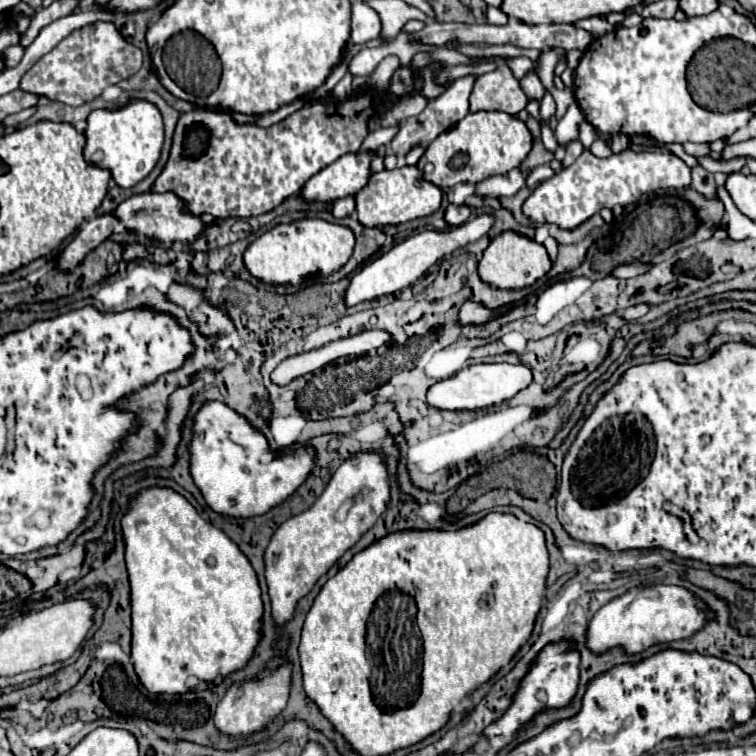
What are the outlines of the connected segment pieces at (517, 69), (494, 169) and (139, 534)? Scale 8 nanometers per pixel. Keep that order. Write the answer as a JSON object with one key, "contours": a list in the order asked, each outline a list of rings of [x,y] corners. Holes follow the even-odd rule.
{"contours":[[[[518,56],[514,58],[505,58],[503,57],[503,62],[512,68],[512,72],[516,74],[516,78],[520,80],[526,72],[530,72],[532,70],[532,60],[530,58],[526,58],[526,56]]],[[[470,112],[454,128],[442,132],[420,156],[416,168],[422,176],[440,186],[452,188],[458,182],[482,182],[494,174],[506,174],[508,170],[522,164],[532,148],[532,136],[520,118],[504,112]]],[[[150,486],[142,488],[136,496],[130,498],[128,508],[120,520],[122,524],[122,538],[124,538],[124,558],[128,566],[128,576],[130,576],[130,586],[132,586],[132,660],[134,660],[134,670],[142,682],[142,686],[152,692],[152,694],[184,694],[186,692],[186,678],[196,676],[202,682],[208,682],[210,688],[218,686],[228,674],[242,670],[250,658],[254,656],[258,642],[262,638],[262,616],[264,616],[264,604],[260,598],[260,586],[254,568],[250,566],[248,558],[240,552],[240,548],[216,526],[206,522],[196,508],[176,490],[172,488],[160,488],[160,486]],[[208,558],[214,560],[214,564],[208,564]]]]}

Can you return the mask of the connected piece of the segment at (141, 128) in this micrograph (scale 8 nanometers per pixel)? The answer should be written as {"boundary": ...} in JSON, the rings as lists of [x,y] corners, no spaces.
{"boundary":[[[132,100],[120,110],[94,110],[88,116],[84,158],[110,170],[114,182],[120,188],[132,188],[144,180],[156,166],[164,144],[164,126],[158,108],[146,100]]]}

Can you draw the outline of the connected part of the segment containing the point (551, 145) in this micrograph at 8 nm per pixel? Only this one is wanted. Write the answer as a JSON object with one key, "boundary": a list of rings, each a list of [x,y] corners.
{"boundary":[[[540,122],[540,126],[542,126],[542,144],[544,144],[544,148],[546,148],[548,152],[554,152],[554,150],[558,148],[556,138],[554,138],[554,132],[552,132],[550,126],[544,124],[544,122]]]}

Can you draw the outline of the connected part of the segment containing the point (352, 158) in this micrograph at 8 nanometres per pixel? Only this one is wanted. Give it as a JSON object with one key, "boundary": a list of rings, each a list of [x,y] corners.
{"boundary":[[[372,152],[344,154],[334,164],[314,174],[300,190],[304,202],[330,202],[344,196],[354,196],[362,190],[370,178]]]}

